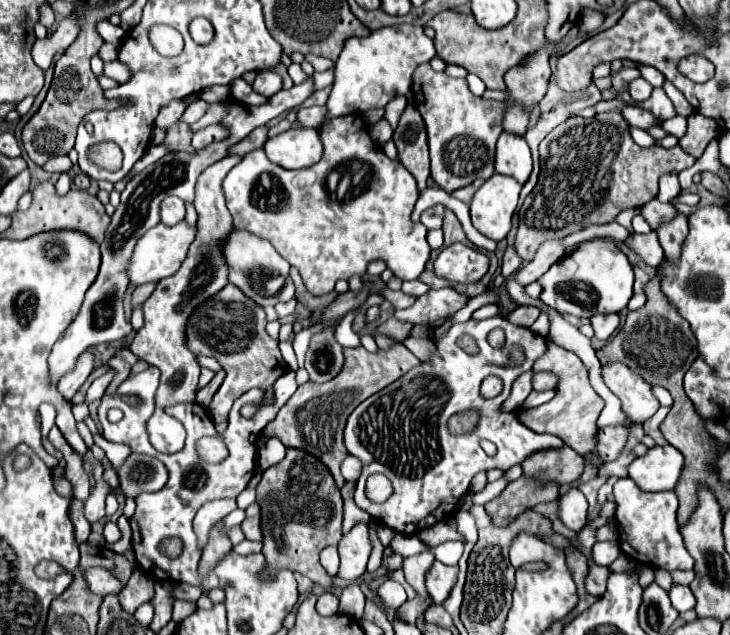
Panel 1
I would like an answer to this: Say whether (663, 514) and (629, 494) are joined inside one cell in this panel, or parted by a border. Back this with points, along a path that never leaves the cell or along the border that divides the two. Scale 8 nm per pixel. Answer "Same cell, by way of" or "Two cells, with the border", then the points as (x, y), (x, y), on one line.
Same cell, by way of (642, 512)

